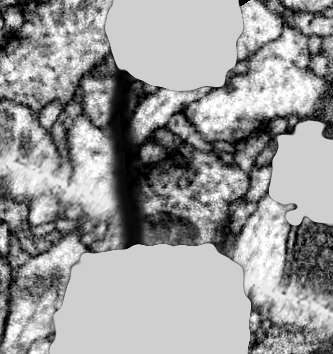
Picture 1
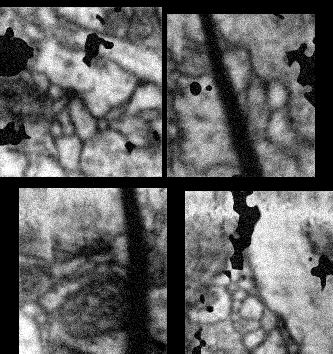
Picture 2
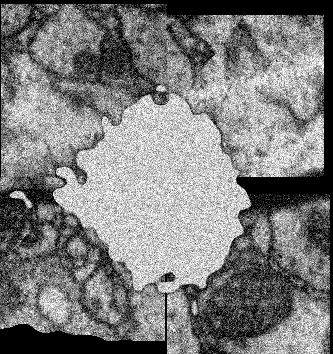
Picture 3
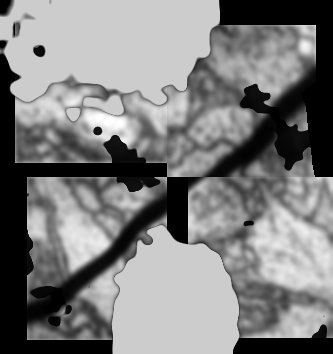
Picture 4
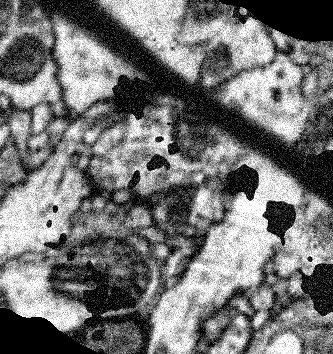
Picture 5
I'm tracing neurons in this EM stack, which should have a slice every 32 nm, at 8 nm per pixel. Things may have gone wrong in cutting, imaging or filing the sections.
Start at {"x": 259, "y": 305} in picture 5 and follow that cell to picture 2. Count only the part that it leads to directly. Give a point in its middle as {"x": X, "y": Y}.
{"x": 252, "y": 309}

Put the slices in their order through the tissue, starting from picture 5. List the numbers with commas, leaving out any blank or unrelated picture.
5, 4, 1, 3, 2

